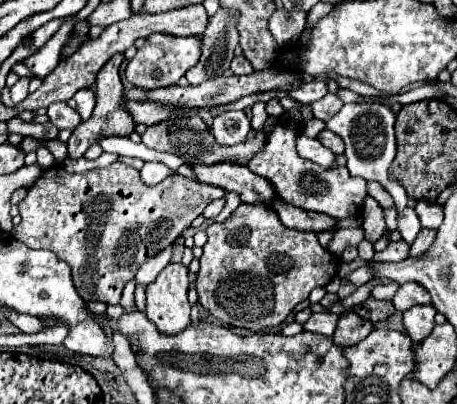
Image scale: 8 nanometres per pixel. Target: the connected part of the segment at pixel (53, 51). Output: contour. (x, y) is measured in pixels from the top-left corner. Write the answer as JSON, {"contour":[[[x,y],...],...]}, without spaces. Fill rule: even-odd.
{"contour":[[[72,18],[67,20],[63,26],[59,28],[59,32],[57,32],[41,50],[37,50],[33,56],[29,56],[29,58],[23,60],[25,66],[27,66],[37,78],[45,78],[51,70],[57,68],[59,56],[61,56],[61,48],[63,48],[63,44],[65,44],[65,38],[67,38],[69,30],[71,30],[74,25],[75,21]]]}

